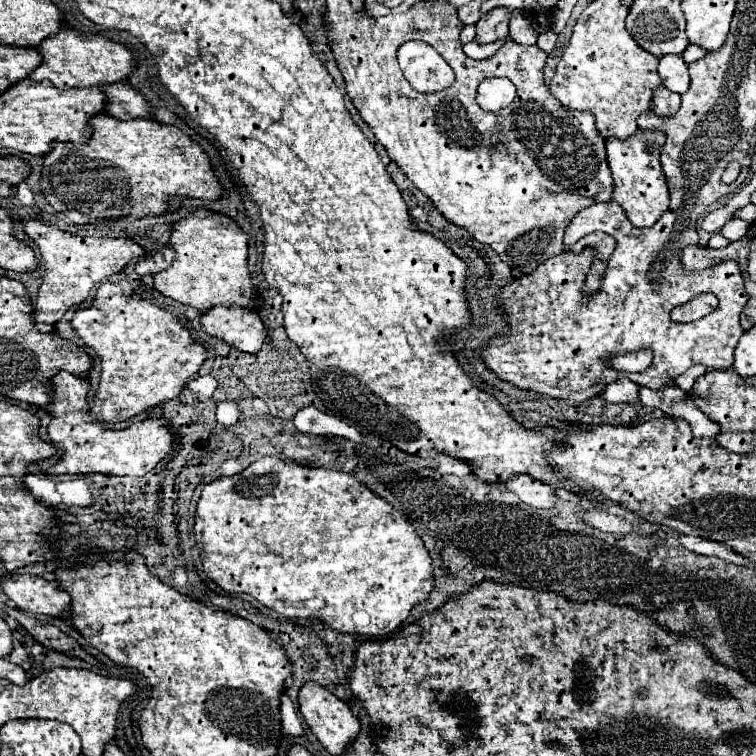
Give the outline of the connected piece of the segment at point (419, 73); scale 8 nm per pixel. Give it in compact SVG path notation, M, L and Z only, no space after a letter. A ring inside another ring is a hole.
M424 41L404 43L397 52L399 66L413 88L432 94L454 82L454 72L446 60Z

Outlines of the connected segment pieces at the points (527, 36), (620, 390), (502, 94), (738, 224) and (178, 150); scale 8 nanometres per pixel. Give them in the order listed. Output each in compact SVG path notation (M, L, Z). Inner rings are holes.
M514 10L510 18L510 38L520 44L536 44L538 32L530 24L530 16L524 10Z
M620 378L606 386L602 398L606 402L634 402L638 398L638 390L640 390L638 384L634 384L628 378Z
M488 78L478 86L478 104L486 112L498 112L506 108L516 96L516 88L506 78Z
M732 218L732 220L728 220L724 224L724 228L720 232L722 232L724 238L728 238L730 242L734 242L734 240L740 240L744 234L747 234L749 226L746 221L740 220L740 218Z
M108 114L94 116L90 120L90 124L94 128L90 142L60 144L44 158L44 166L42 166L40 188L46 196L46 200L52 204L52 208L56 212L62 212L64 216L68 216L70 222L100 226L100 224L108 224L118 218L152 216L150 210L154 210L156 216L160 216L160 214L166 214L172 210L172 200L176 196L180 196L180 200L186 200L186 198L218 200L224 196L224 190L218 182L218 176L214 174L208 154L180 128L160 124L152 118L148 118L148 120L138 118L138 120L122 122Z

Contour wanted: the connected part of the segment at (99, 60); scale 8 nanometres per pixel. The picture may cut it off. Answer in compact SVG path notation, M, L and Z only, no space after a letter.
M66 26L56 36L42 40L38 52L42 54L44 60L30 74L30 78L36 82L50 80L56 88L88 88L88 86L102 88L102 84L128 80L136 70L136 58L124 44L108 40L98 34L86 36L80 30L72 30Z

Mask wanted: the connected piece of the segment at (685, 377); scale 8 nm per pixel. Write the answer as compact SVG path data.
M694 364L692 368L688 368L684 374L680 374L680 376L676 378L676 384L678 384L684 392L688 392L690 386L694 384L694 380L696 380L700 374L704 374L704 372L706 372L706 368L704 368L702 364Z

